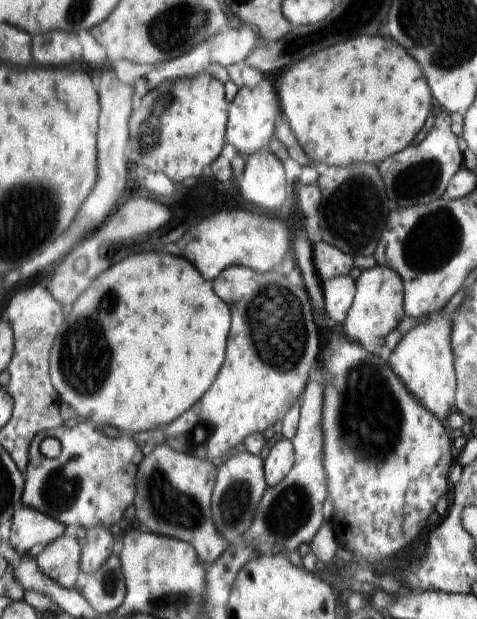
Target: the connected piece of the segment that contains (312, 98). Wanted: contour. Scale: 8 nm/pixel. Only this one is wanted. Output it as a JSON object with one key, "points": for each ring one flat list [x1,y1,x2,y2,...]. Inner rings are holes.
{"points":[[379,36,353,38,303,58,283,74,279,97,289,127,318,169,325,165,348,166,357,162,378,165,410,146,436,107,417,62,401,46]]}

